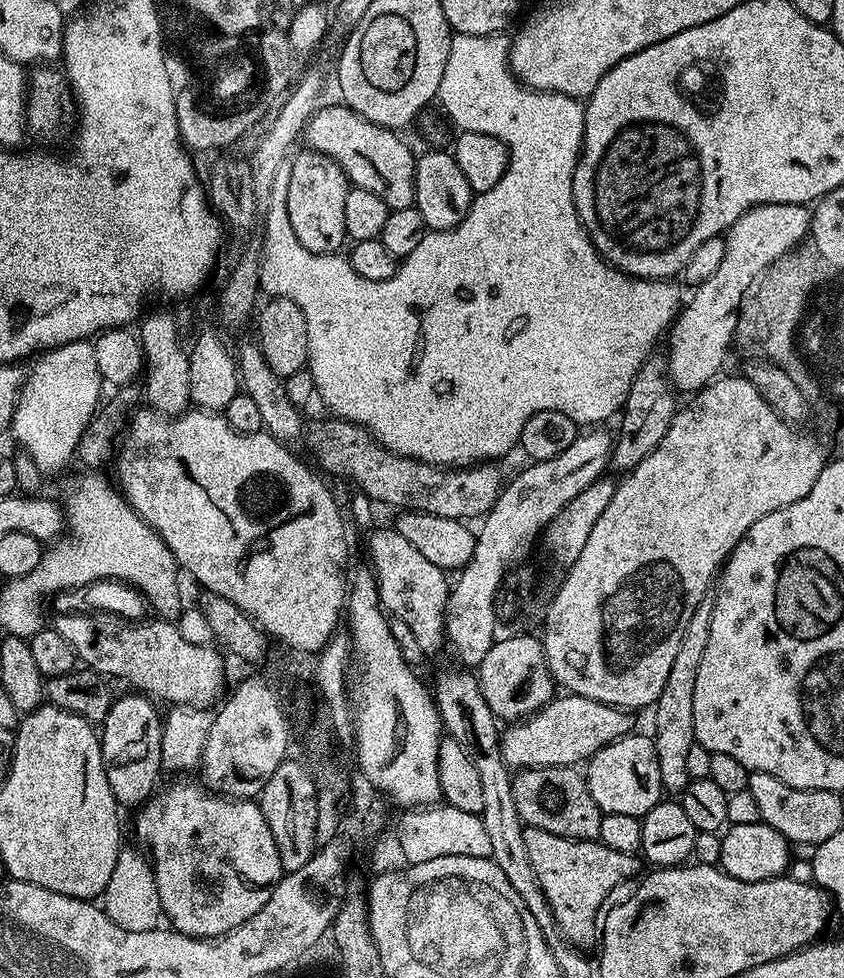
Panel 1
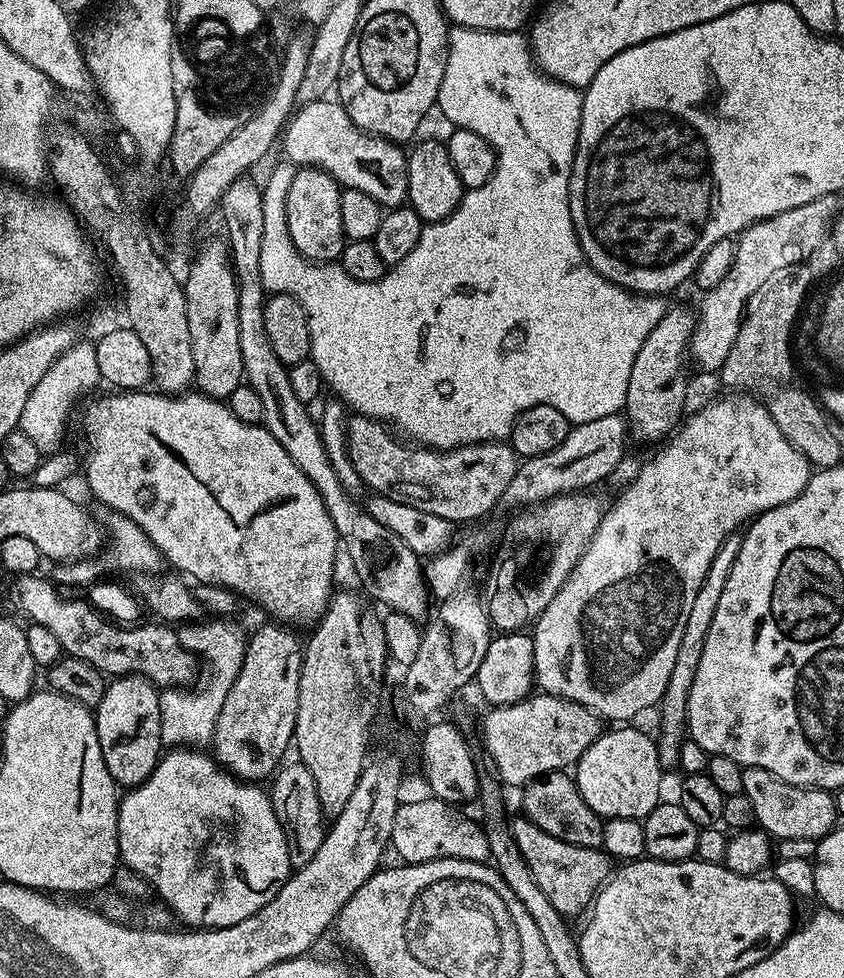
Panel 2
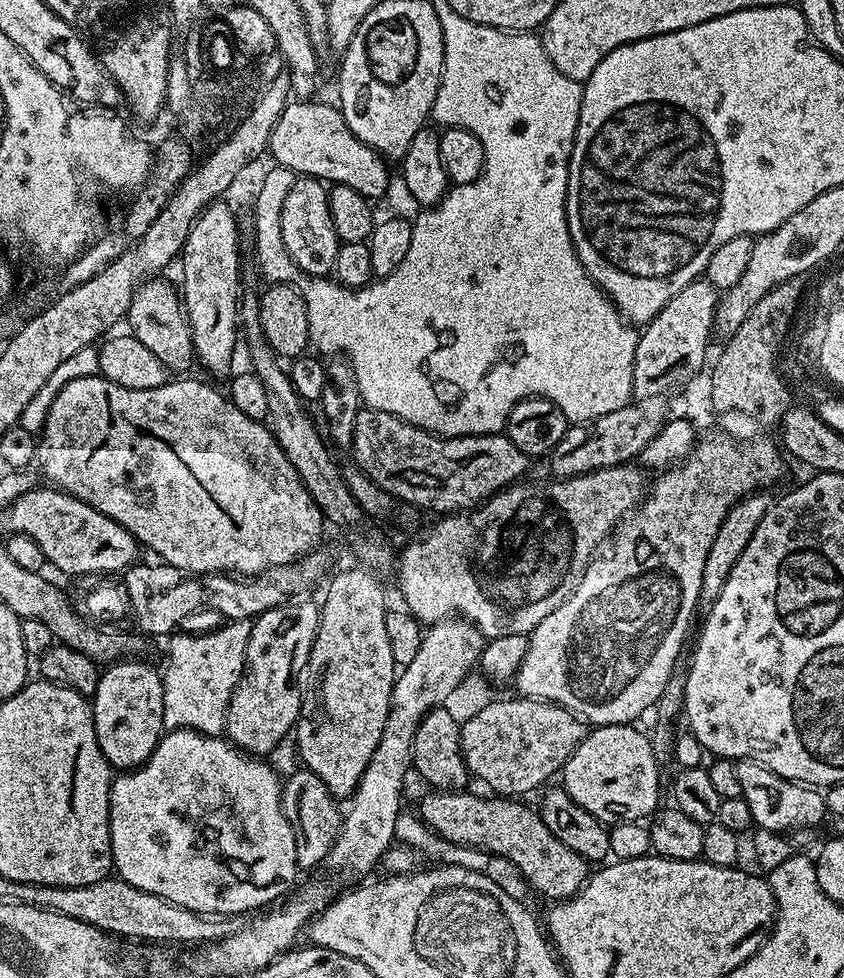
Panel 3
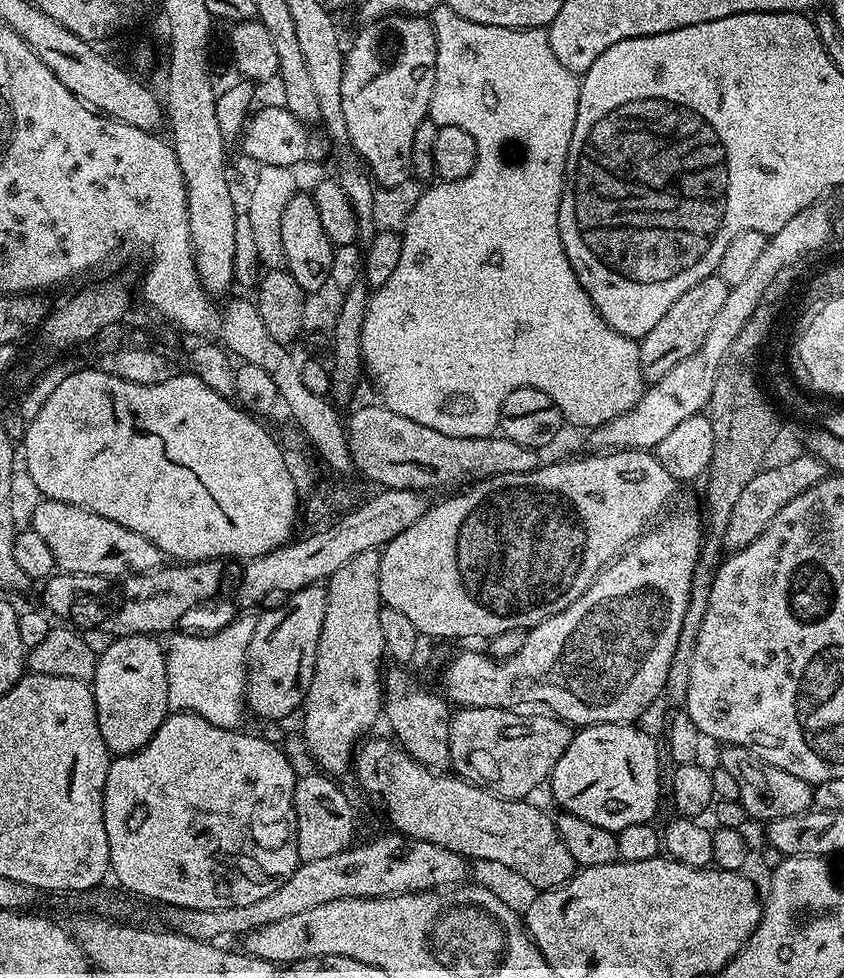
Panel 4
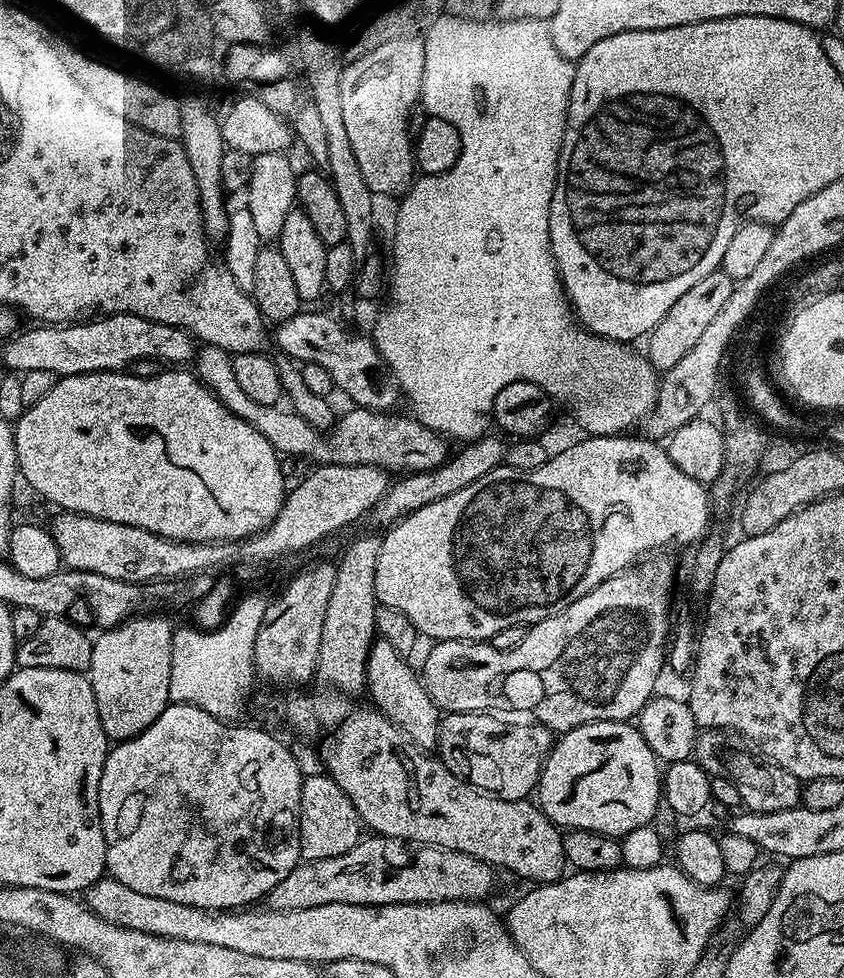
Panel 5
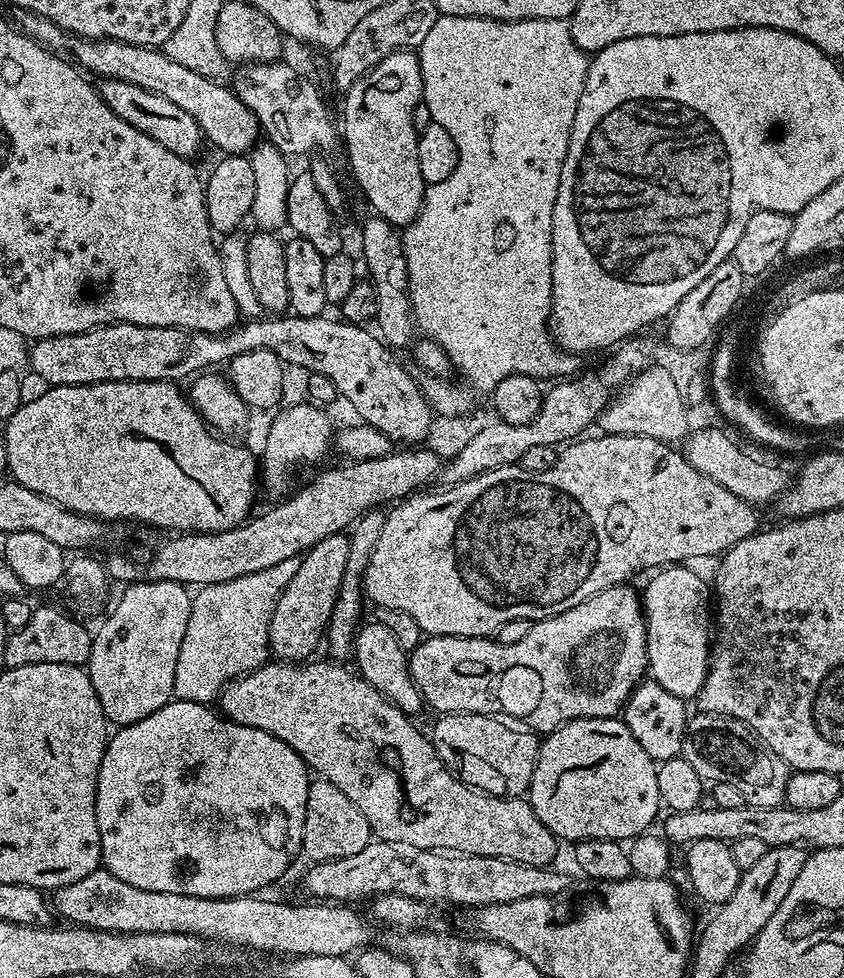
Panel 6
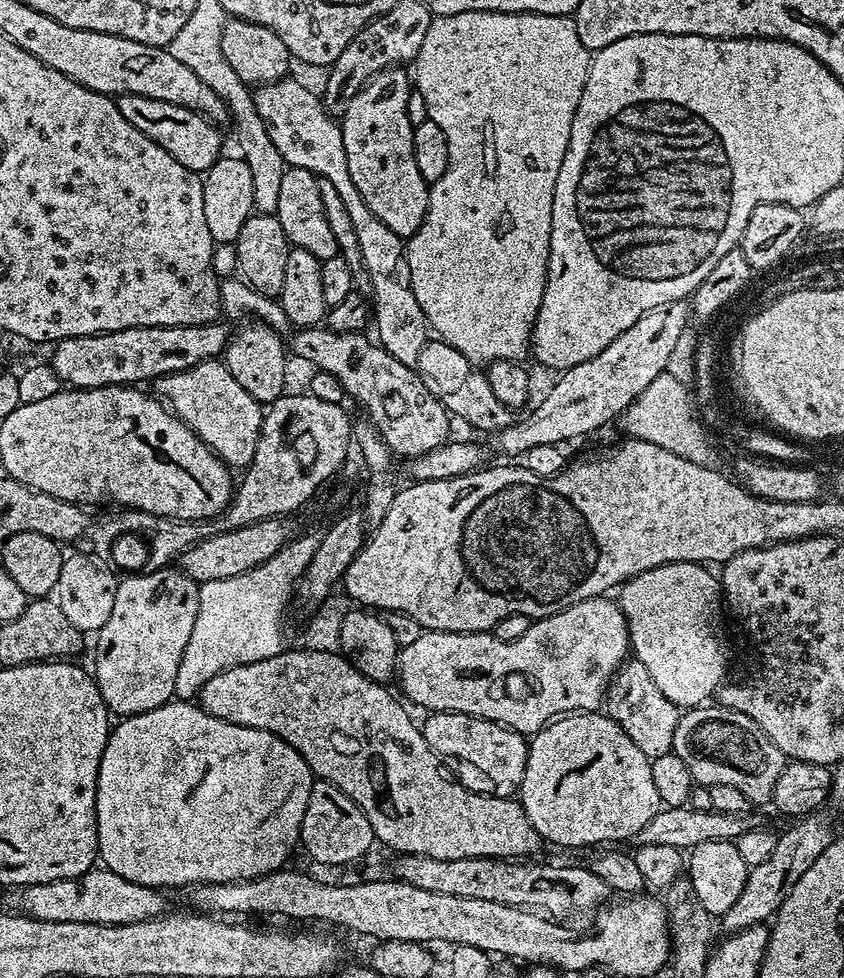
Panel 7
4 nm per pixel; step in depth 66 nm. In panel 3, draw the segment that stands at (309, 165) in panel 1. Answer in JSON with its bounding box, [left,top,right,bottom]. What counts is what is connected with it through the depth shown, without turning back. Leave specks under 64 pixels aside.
[280,176,342,277]

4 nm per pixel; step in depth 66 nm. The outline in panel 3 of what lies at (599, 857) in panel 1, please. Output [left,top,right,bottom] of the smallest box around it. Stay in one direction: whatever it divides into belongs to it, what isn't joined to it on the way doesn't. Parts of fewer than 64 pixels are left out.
[418,790,590,902]

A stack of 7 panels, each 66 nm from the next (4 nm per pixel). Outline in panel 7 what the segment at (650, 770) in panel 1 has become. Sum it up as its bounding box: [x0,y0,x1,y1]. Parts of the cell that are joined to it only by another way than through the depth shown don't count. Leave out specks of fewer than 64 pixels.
[518,711,662,848]

